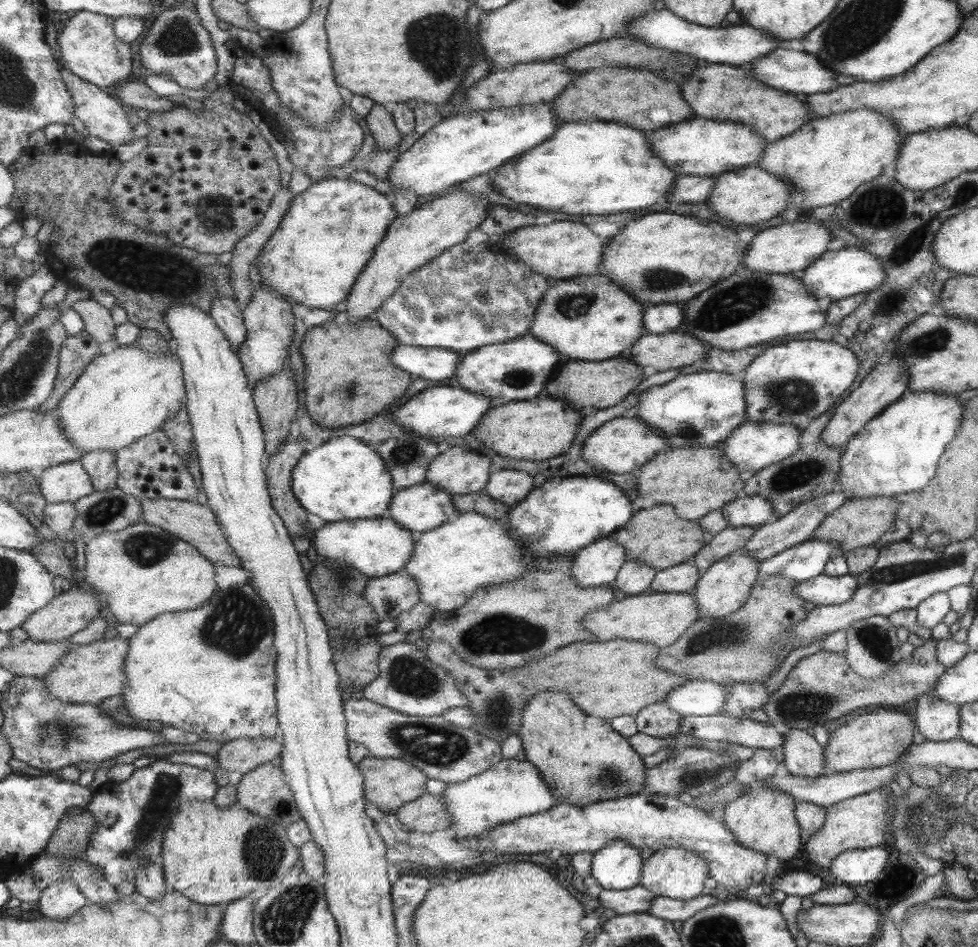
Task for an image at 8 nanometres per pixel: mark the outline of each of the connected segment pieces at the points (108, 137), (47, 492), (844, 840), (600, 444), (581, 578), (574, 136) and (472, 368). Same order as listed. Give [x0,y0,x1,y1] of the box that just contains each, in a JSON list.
[[63,66,133,146],[38,459,95,504],[803,788,890,869],[580,417,666,474],[573,537,625,588],[492,120,675,216],[454,332,561,407]]

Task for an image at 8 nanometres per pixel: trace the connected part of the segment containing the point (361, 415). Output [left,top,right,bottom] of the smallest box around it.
[301,317,414,428]

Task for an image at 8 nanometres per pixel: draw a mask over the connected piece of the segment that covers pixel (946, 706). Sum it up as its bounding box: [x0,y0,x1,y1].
[915,695,961,742]

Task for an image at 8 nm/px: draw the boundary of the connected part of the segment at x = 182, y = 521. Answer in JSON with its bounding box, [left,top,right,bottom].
[140,499,242,566]

